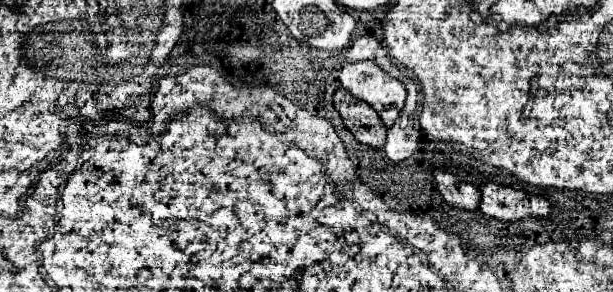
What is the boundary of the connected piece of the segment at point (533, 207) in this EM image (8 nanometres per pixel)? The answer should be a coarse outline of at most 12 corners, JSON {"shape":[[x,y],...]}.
{"shape":[[483,183],[479,209],[501,221],[547,217],[551,203]]}

